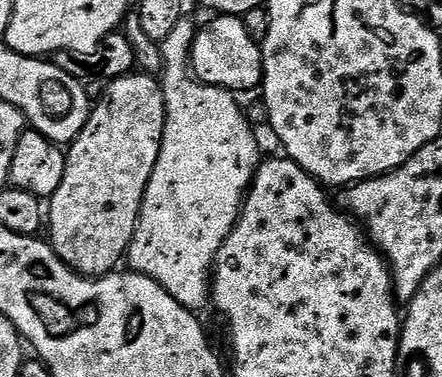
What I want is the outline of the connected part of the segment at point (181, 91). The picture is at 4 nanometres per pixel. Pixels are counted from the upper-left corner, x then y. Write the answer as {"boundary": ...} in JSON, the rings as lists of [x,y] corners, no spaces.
{"boundary":[[[182,16],[179,24],[175,24],[175,29],[171,31],[171,36],[167,36],[167,40],[163,40],[159,44],[164,66],[159,75],[159,81],[162,90],[165,91],[165,127],[163,128],[163,140],[159,148],[159,160],[155,160],[155,168],[151,172],[151,180],[147,184],[145,195],[139,208],[139,220],[135,224],[135,232],[131,236],[127,266],[129,262],[128,269],[132,273],[142,274],[151,280],[155,280],[155,284],[159,284],[168,294],[175,296],[175,300],[179,300],[179,304],[183,304],[183,308],[201,312],[201,309],[204,306],[208,307],[211,302],[213,263],[217,260],[219,248],[223,248],[227,236],[231,236],[231,232],[235,228],[237,217],[241,214],[241,206],[245,203],[245,195],[252,183],[254,173],[263,161],[263,153],[261,154],[260,148],[257,147],[257,138],[253,135],[253,130],[249,127],[249,122],[245,119],[245,114],[241,111],[240,104],[233,99],[236,98],[234,91],[225,90],[222,86],[206,86],[205,83],[197,81],[191,69],[191,51],[197,31],[198,27],[196,25],[193,26],[189,16]]]}

